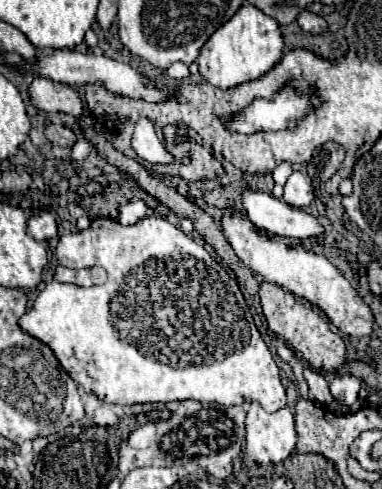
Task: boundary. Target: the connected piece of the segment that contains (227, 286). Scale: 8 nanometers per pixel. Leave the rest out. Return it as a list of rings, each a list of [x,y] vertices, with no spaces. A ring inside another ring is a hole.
[[[142,217],[136,225],[120,225],[118,221],[112,219],[94,219],[90,223],[90,227],[86,231],[78,231],[78,233],[70,233],[64,235],[64,245],[72,245],[72,241],[78,241],[76,245],[90,245],[90,253],[96,255],[98,265],[102,265],[108,273],[108,281],[104,285],[96,285],[96,287],[76,287],[76,285],[68,285],[68,283],[58,283],[56,280],[50,281],[46,285],[46,289],[36,297],[36,301],[32,303],[32,309],[26,311],[18,325],[24,333],[36,337],[38,341],[42,341],[44,345],[48,345],[56,359],[60,361],[62,369],[78,383],[82,385],[82,389],[86,393],[94,393],[96,397],[100,397],[102,401],[106,399],[108,403],[118,403],[118,405],[134,405],[134,403],[158,403],[158,401],[184,401],[184,399],[194,399],[200,403],[220,403],[226,407],[244,403],[244,401],[258,401],[266,411],[278,411],[282,407],[286,407],[286,391],[280,383],[280,375],[278,375],[278,365],[272,359],[264,339],[260,337],[254,319],[248,311],[248,305],[242,297],[242,291],[238,287],[238,283],[222,269],[222,265],[218,261],[214,261],[210,257],[210,253],[204,249],[202,243],[198,243],[196,239],[184,235],[176,225],[172,225],[168,219],[162,217]]]

